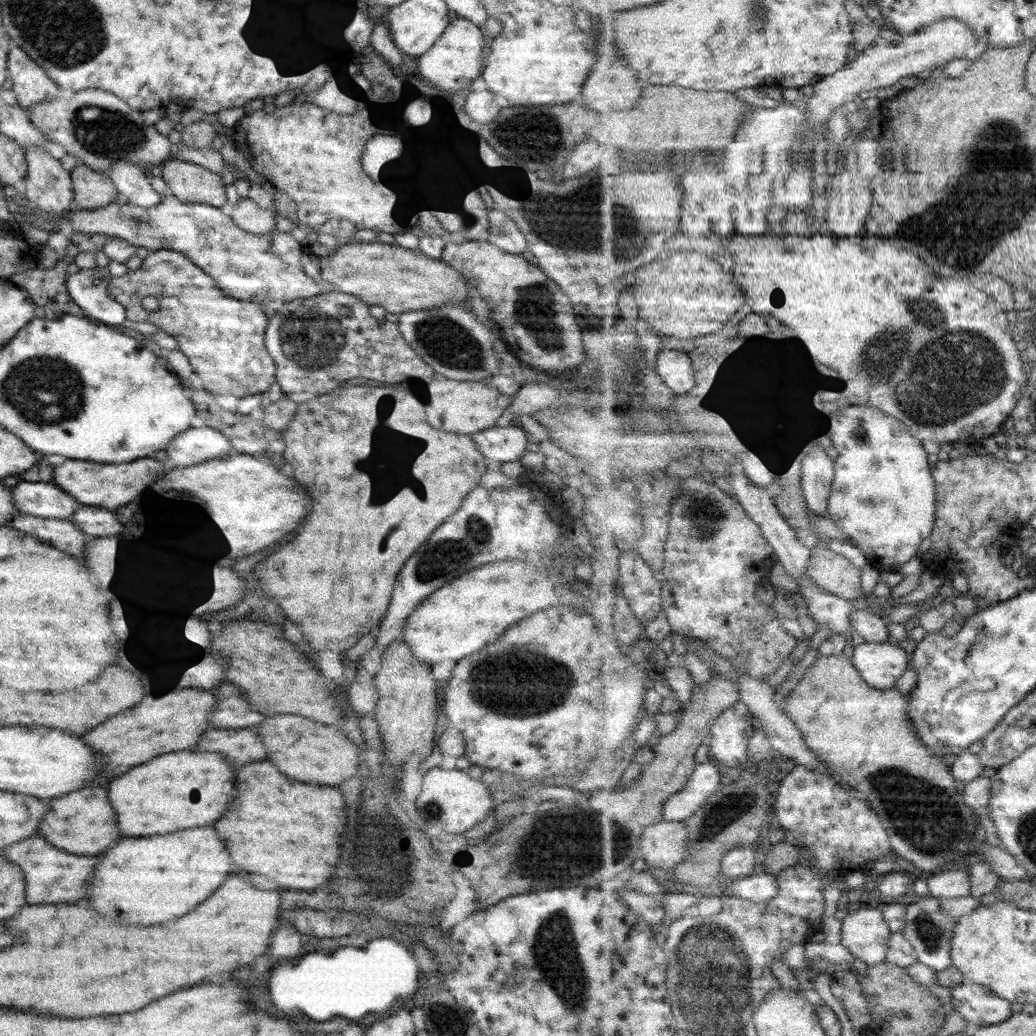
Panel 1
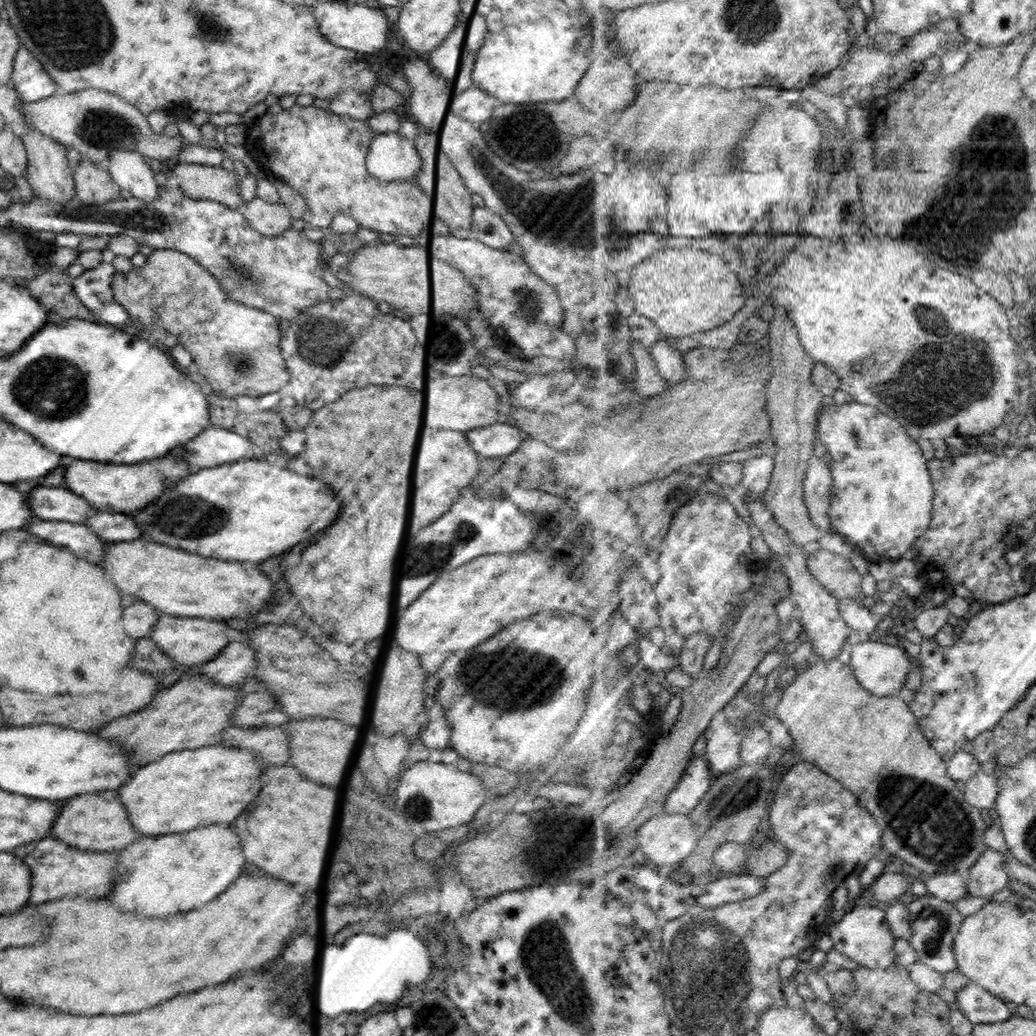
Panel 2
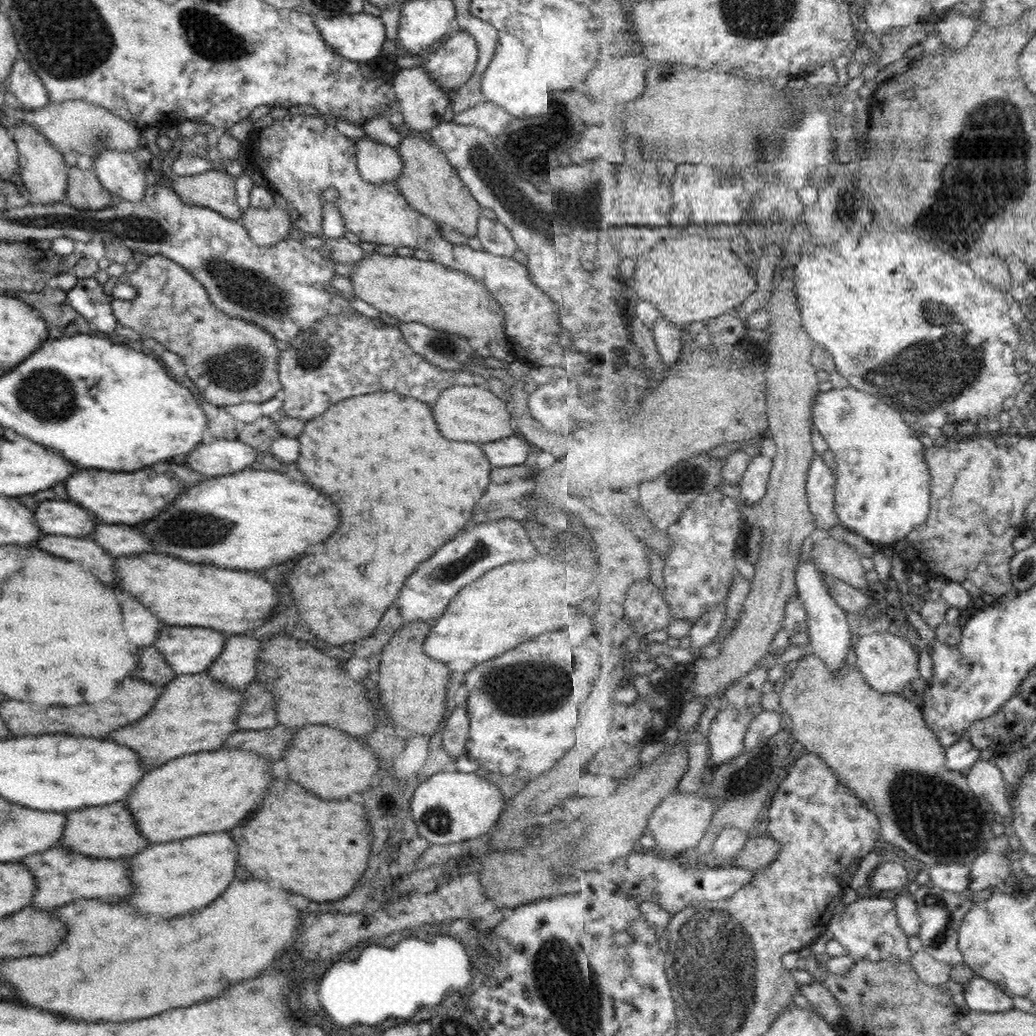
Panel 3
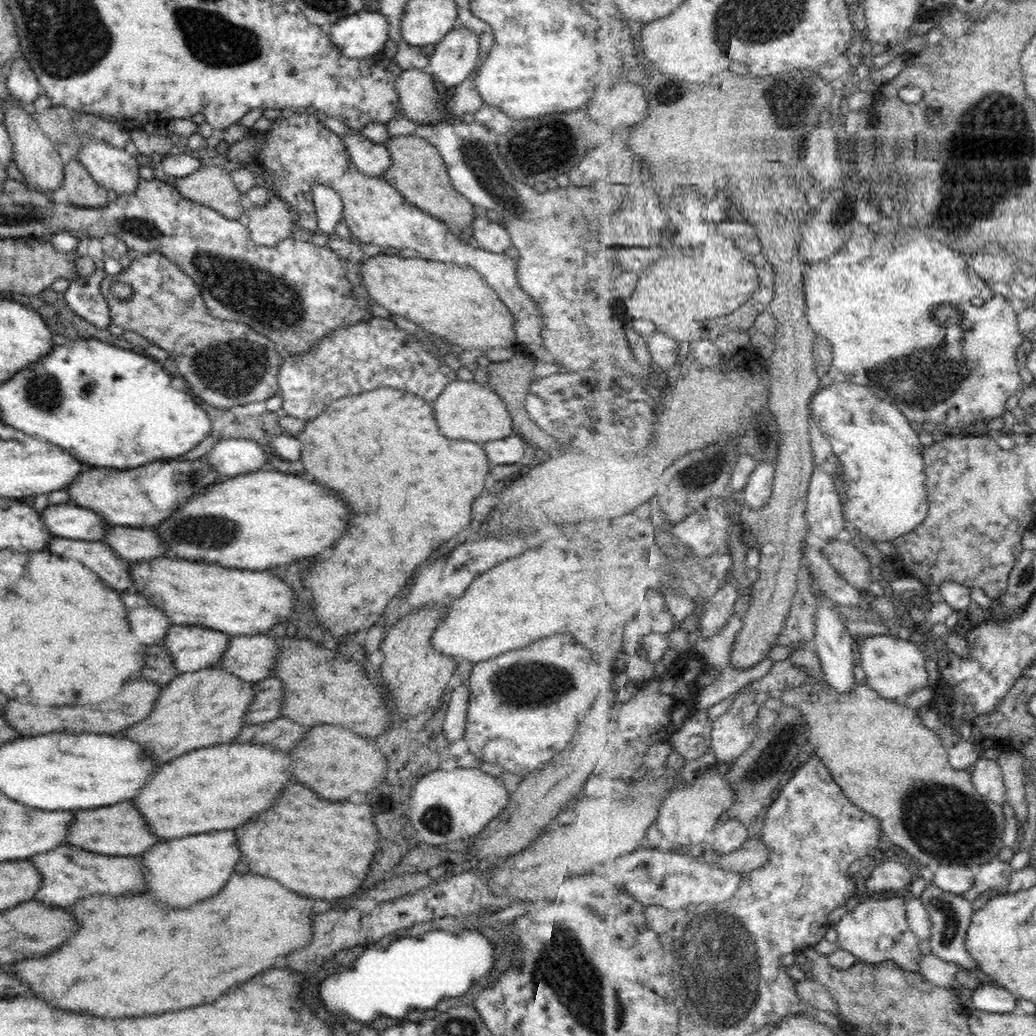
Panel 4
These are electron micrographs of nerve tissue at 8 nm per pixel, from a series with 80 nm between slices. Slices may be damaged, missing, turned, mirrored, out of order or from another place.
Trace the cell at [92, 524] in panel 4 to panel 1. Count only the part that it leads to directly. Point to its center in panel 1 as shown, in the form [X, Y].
[39, 500]

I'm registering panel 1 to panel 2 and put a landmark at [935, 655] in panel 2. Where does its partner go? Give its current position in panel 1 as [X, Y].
[938, 655]

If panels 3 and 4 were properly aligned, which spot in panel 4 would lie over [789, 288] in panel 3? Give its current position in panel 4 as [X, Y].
[792, 288]

